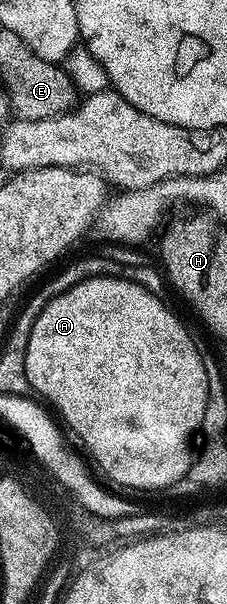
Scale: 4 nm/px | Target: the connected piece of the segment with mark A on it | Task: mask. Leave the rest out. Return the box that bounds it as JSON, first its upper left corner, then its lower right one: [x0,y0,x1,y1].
[25,275,209,482]

